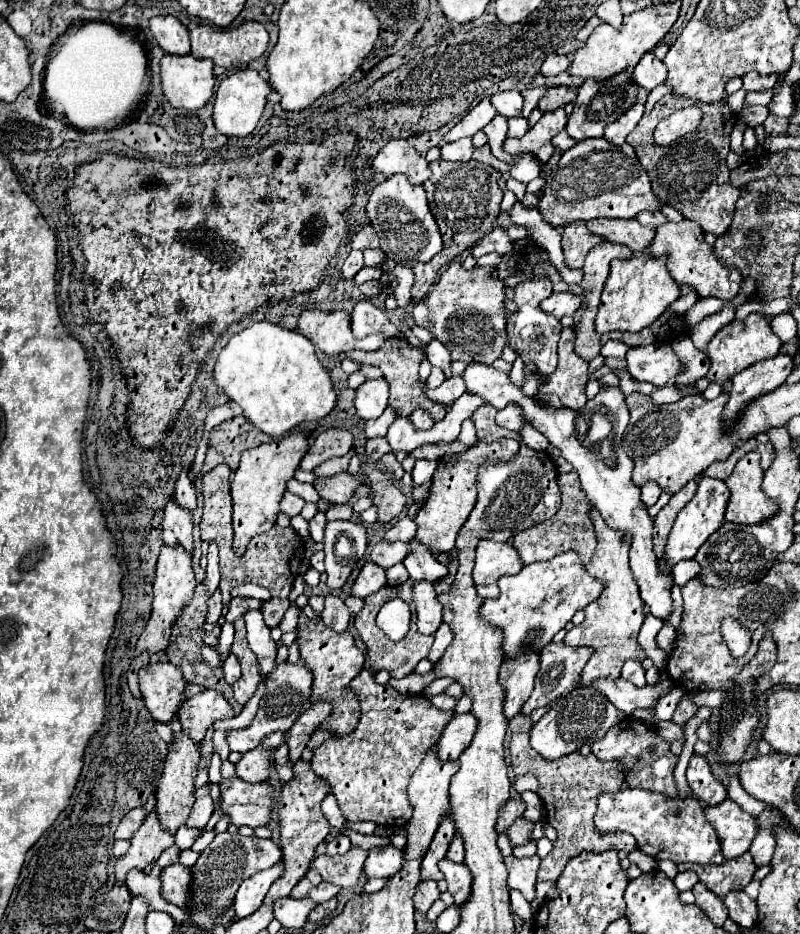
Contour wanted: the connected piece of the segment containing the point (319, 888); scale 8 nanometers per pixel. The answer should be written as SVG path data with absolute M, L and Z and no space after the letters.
M320 881L320 883L316 885L316 889L310 889L308 897L310 897L314 903L324 903L324 901L332 899L338 891L340 891L340 887L330 885L330 883L326 883L326 881Z

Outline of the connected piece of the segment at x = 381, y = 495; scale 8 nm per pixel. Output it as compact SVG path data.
M364 465L364 475L368 475L368 485L372 487L372 495L376 495L378 505L378 521L388 523L402 511L406 497L398 489L396 483L392 483L378 467Z

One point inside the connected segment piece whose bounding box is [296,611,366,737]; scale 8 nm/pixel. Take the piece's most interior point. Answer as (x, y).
(334, 660)

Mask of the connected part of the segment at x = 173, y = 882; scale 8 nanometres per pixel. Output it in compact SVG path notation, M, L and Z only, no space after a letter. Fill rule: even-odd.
M170 865L164 867L160 873L160 895L178 907L186 907L186 895L190 889L190 869L184 865Z

